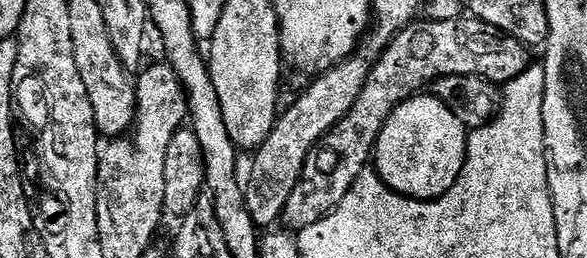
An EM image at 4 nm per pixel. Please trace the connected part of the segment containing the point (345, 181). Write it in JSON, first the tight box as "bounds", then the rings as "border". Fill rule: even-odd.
{"bounds":[282,16,530,232],"border":[[[461,16],[454,20],[420,21],[409,22],[393,38],[372,66],[362,96],[354,100],[354,108],[306,156],[306,168],[302,168],[302,176],[294,192],[290,192],[290,200],[286,200],[282,222],[289,226],[285,226],[289,231],[299,232],[310,228],[310,224],[318,224],[318,220],[342,204],[354,180],[369,165],[378,136],[398,104],[431,87],[442,76],[478,76],[503,84],[517,78],[530,64],[529,47],[480,18]]]}

